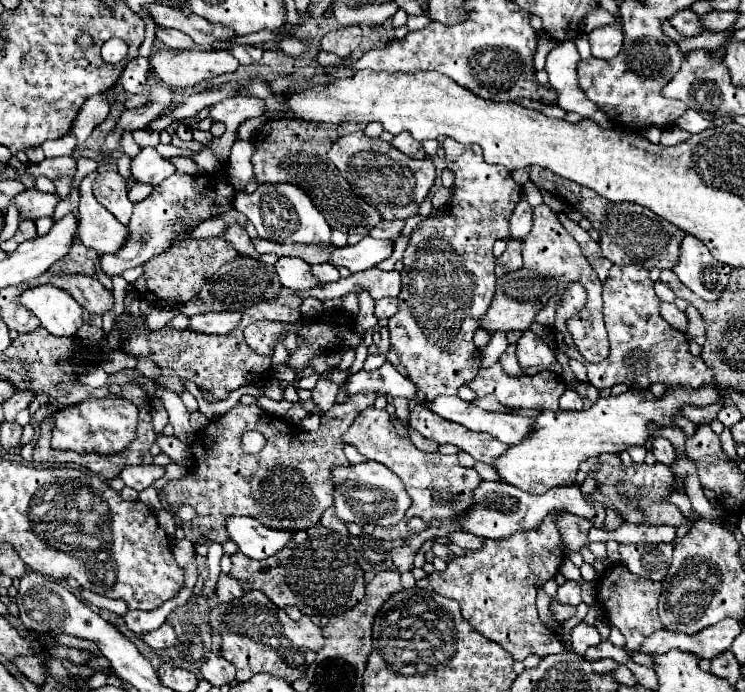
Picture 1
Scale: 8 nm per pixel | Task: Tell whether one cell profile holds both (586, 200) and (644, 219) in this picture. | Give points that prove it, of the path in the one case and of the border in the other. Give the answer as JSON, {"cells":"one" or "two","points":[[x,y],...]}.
{"cells":"one","points":[[613,226]]}

